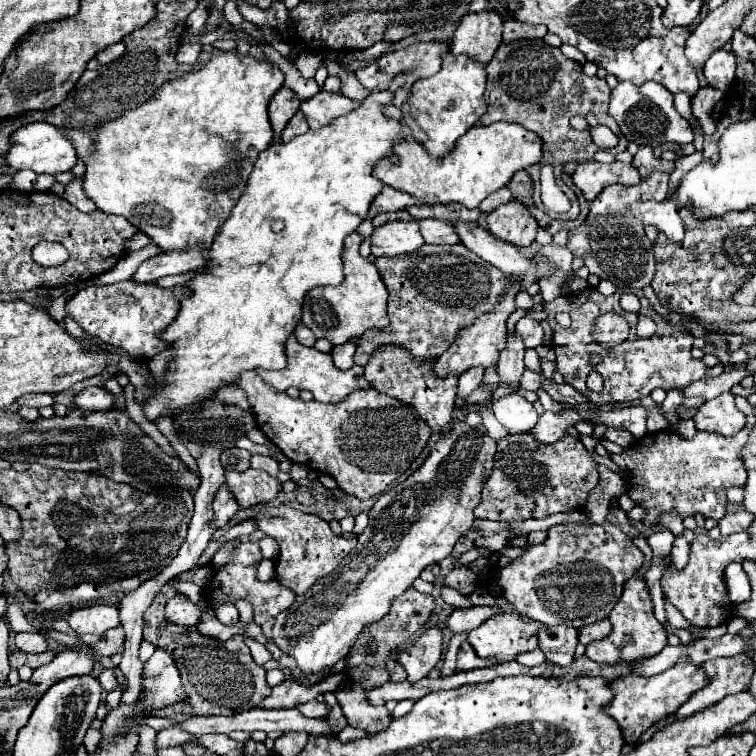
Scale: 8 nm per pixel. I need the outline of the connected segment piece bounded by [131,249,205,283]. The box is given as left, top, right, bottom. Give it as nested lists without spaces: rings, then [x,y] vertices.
[[[191,249],[189,253],[159,253],[139,265],[139,269],[133,273],[131,281],[135,283],[153,283],[167,275],[187,273],[195,271],[205,265],[205,259],[197,249]]]

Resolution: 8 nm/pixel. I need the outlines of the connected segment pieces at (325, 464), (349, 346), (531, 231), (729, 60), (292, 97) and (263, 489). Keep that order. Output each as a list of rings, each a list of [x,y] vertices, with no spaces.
[[[243,371],[235,387],[245,391],[251,405],[251,413],[257,415],[255,417],[257,427],[267,435],[271,443],[275,443],[281,449],[281,453],[287,459],[301,465],[309,463],[311,469],[331,475],[343,491],[359,499],[371,499],[381,495],[387,485],[391,485],[401,473],[409,469],[413,459],[419,457],[419,453],[425,449],[431,437],[431,429],[425,425],[425,421],[415,413],[411,405],[405,405],[393,397],[387,397],[375,391],[373,387],[357,389],[349,393],[345,399],[341,399],[339,403],[319,403],[319,401],[307,403],[299,397],[293,399],[287,393],[275,391],[273,387],[269,387],[255,371]]]
[[[345,343],[345,345],[333,347],[331,357],[333,357],[333,361],[335,361],[335,365],[337,365],[339,369],[349,369],[349,367],[355,365],[353,353],[355,353],[355,345],[353,345],[353,343]]]
[[[511,199],[509,203],[487,213],[487,227],[497,239],[503,239],[517,247],[531,245],[539,229],[529,209],[517,199]]]
[[[715,51],[705,67],[705,79],[713,89],[727,91],[735,79],[735,55],[731,51]]]
[[[281,87],[269,101],[269,119],[271,119],[271,125],[273,125],[273,131],[275,131],[275,141],[279,141],[279,135],[281,135],[281,129],[287,125],[289,117],[293,117],[299,109],[299,99],[297,95],[289,89],[289,87]]]
[[[247,469],[243,473],[227,471],[225,473],[225,485],[233,491],[235,501],[243,509],[255,507],[261,503],[269,503],[281,491],[279,479],[271,477],[265,471],[255,471],[255,469]]]

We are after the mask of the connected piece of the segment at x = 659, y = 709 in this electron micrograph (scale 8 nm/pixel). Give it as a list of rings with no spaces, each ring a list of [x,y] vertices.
[[[681,661],[681,665],[675,665],[673,669],[667,669],[665,673],[653,677],[627,675],[611,681],[609,689],[613,691],[613,699],[603,709],[617,721],[625,743],[635,745],[643,731],[647,731],[653,723],[661,721],[663,717],[675,713],[679,705],[689,699],[689,693],[701,689],[701,685],[705,685],[705,673],[701,673],[701,667],[689,665],[689,661]]]

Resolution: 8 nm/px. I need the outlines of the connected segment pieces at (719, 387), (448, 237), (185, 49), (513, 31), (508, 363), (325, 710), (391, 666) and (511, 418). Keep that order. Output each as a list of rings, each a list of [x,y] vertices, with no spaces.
[[[745,367],[733,369],[733,371],[725,371],[725,373],[719,375],[719,377],[707,377],[707,379],[701,379],[701,381],[693,381],[693,383],[685,385],[685,387],[681,389],[681,393],[683,393],[685,399],[689,399],[689,397],[701,397],[701,399],[709,401],[709,399],[721,395],[723,391],[729,391],[729,389],[731,389],[735,383],[739,383],[745,375],[749,375],[749,373],[745,371]]]
[[[423,219],[419,225],[421,225],[425,243],[451,243],[453,245],[461,241],[455,227],[449,223],[441,223],[437,219]]]
[[[183,45],[177,51],[177,63],[187,63],[187,65],[197,65],[201,53],[201,45]]]
[[[505,19],[503,21],[503,41],[513,39],[541,39],[545,37],[547,27],[545,25],[529,25],[517,19]]]
[[[511,335],[507,339],[505,353],[501,353],[501,361],[497,363],[499,387],[519,387],[521,373],[525,371],[523,355],[525,355],[525,345],[521,345],[521,339],[517,335]]]
[[[309,701],[305,705],[297,705],[297,709],[305,715],[305,717],[327,717],[331,713],[331,705],[327,703],[319,703],[319,701]]]
[[[395,659],[387,661],[387,669],[389,669],[389,675],[391,675],[391,681],[405,681],[407,679],[407,673],[405,673],[403,665],[397,663]]]
[[[517,393],[505,395],[493,403],[493,413],[497,421],[507,429],[507,433],[525,433],[537,425],[537,413],[533,405]]]

